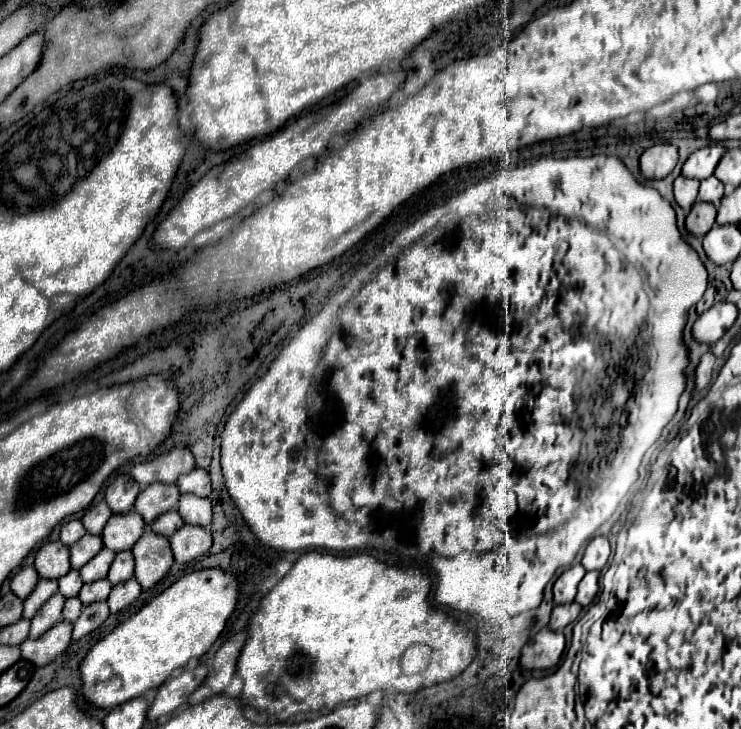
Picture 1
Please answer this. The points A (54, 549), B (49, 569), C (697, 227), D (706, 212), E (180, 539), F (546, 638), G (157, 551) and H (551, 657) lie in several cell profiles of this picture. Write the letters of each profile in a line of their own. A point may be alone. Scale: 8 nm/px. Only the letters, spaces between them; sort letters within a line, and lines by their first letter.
A B
C D
E
F H
G

